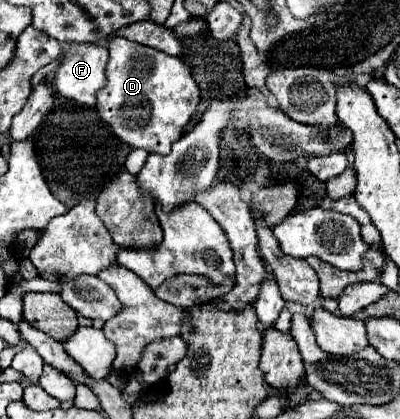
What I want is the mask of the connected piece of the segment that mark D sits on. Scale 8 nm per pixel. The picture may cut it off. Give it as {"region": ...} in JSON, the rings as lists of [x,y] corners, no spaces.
{"region":[[[111,39],[107,87],[103,87],[103,91],[99,91],[97,95],[97,111],[121,141],[149,153],[167,155],[171,151],[171,145],[183,135],[187,123],[191,121],[191,115],[199,105],[199,99],[199,87],[193,81],[189,67],[179,57],[171,57],[149,47],[139,47],[137,43],[127,43],[127,39]]]}

